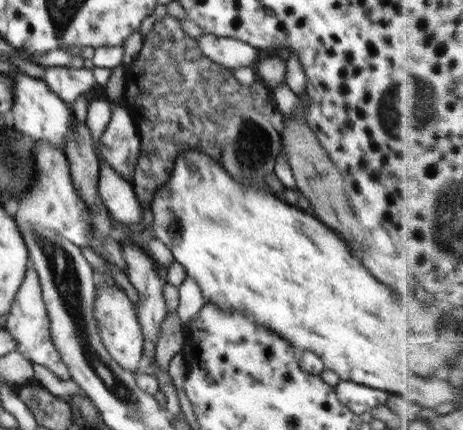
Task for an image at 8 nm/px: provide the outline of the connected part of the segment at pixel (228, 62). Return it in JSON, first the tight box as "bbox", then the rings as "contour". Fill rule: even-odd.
{"bbox":[198,33,264,71],"contour":[[[210,33],[202,34],[198,40],[200,51],[215,64],[231,68],[233,71],[243,66],[254,67],[261,61],[264,52],[244,41],[216,36]]]}

